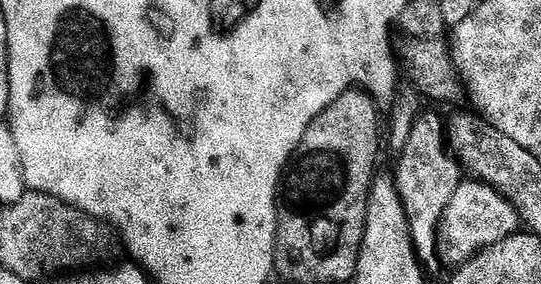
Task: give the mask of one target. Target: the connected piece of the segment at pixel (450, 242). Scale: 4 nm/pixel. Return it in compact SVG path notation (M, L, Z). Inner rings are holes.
M472 178L462 179L461 184L451 194L447 210L443 210L441 224L437 227L438 257L442 256L452 266L466 264L475 253L485 248L493 248L495 242L522 231L523 217L516 206L506 196L494 190L490 184L482 184Z

